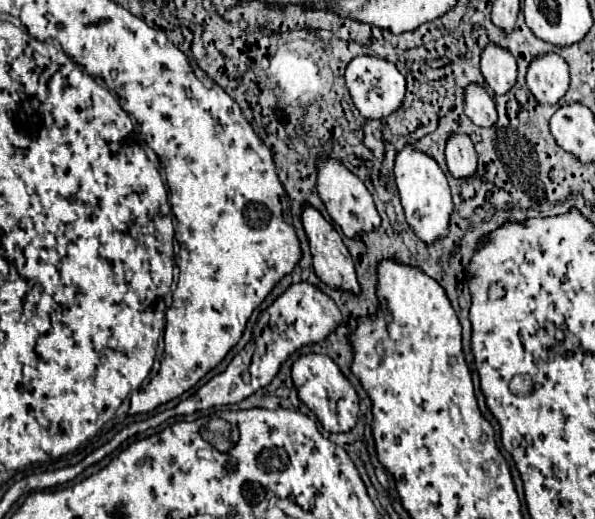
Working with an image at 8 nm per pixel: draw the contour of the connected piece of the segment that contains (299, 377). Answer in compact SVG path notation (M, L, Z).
M307 353L301 355L291 369L291 377L295 383L295 389L299 393L299 399L317 415L323 429L329 433L347 433L355 427L359 417L359 397L353 389L353 385L345 379L345 375L339 371L339 367L333 363L331 357L319 355L319 353Z

